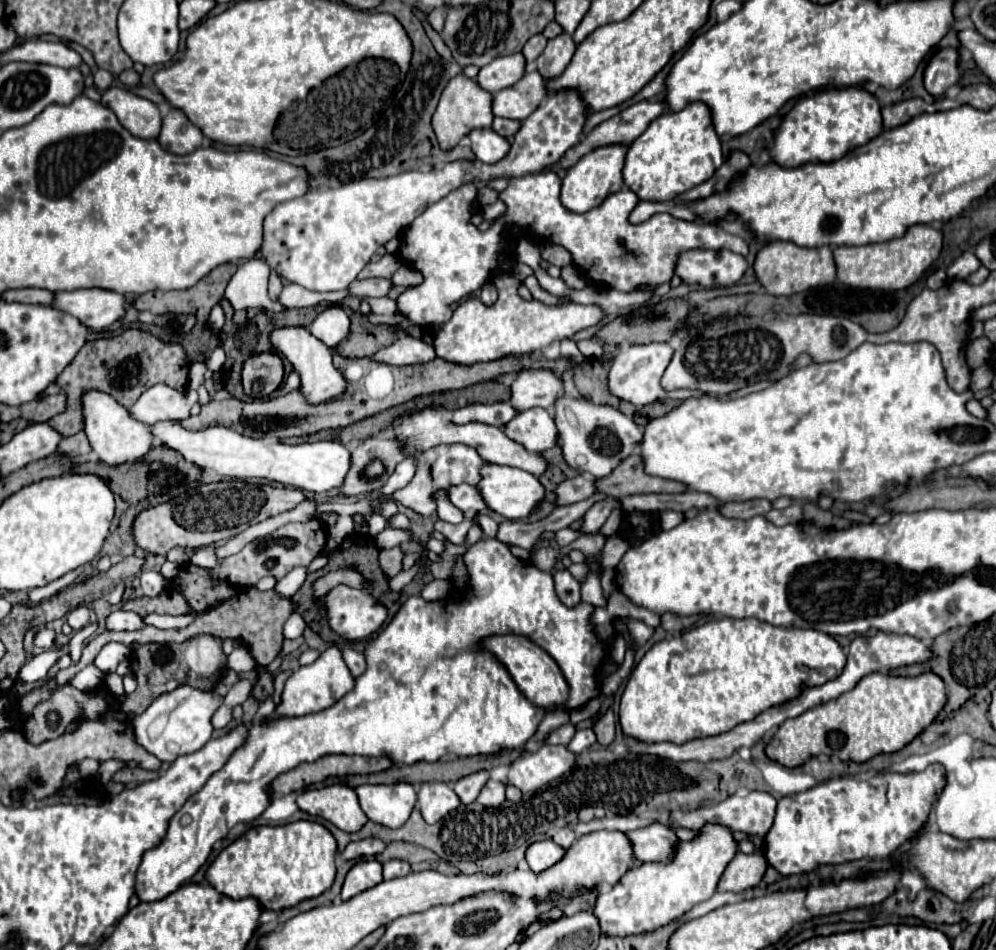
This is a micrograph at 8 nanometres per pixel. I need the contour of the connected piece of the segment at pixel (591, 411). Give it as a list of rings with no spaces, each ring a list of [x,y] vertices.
[[[558,397],[558,401],[554,401],[554,423],[564,461],[598,479],[610,475],[642,441],[642,431],[630,417],[610,405],[596,405],[588,397]]]

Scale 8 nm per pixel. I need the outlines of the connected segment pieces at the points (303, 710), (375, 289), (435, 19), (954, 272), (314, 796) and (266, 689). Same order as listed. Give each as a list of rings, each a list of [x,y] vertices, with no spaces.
[[[328,647],[326,651],[320,653],[318,661],[314,661],[312,665],[304,665],[298,667],[284,683],[284,691],[280,695],[280,703],[276,705],[274,713],[270,719],[274,717],[302,717],[308,713],[318,713],[330,705],[334,705],[340,697],[344,697],[350,689],[354,687],[354,677],[350,675],[342,653],[336,647]]]
[[[366,279],[366,281],[354,281],[350,285],[350,295],[356,297],[386,297],[392,289],[390,279]]]
[[[438,7],[434,9],[430,15],[428,15],[428,23],[432,25],[434,31],[442,31],[442,25],[444,25],[444,7]]]
[[[966,251],[966,253],[962,253],[962,255],[946,269],[946,273],[948,273],[950,279],[966,279],[966,277],[972,275],[978,267],[980,267],[980,261],[974,257],[974,253],[972,253],[972,251]]]
[[[328,785],[322,789],[304,791],[296,797],[296,805],[302,811],[314,817],[322,817],[348,833],[362,829],[368,821],[368,817],[360,809],[354,789],[346,785]]]
[[[260,671],[260,681],[254,685],[252,695],[256,695],[256,697],[260,695],[260,699],[264,701],[270,693],[272,693],[272,675],[266,671]]]

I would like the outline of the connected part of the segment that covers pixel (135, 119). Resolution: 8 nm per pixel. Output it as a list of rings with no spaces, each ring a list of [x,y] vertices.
[[[110,87],[102,95],[102,105],[112,109],[120,125],[128,129],[134,137],[140,137],[140,139],[158,137],[162,127],[162,117],[158,107],[152,101],[138,97],[128,89]]]

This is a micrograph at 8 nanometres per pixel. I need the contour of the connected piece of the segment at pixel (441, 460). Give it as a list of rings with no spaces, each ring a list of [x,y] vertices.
[[[438,445],[434,449],[428,449],[426,453],[420,455],[418,459],[418,467],[416,467],[416,475],[414,479],[400,491],[396,491],[390,499],[396,503],[402,503],[404,507],[414,509],[420,515],[432,515],[436,513],[436,503],[432,501],[434,491],[438,489],[450,489],[452,485],[460,485],[460,483],[468,483],[468,485],[476,485],[480,481],[480,467],[484,465],[482,457],[468,445]]]

